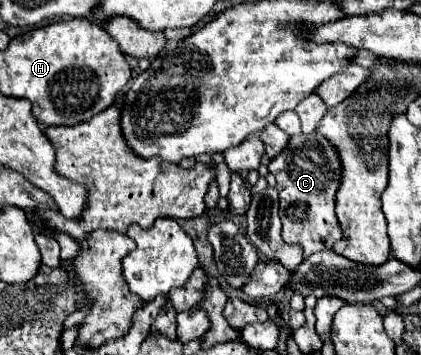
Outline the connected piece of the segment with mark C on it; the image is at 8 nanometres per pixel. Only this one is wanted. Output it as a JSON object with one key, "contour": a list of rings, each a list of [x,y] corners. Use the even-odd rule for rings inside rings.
{"contour":[[[311,133],[311,135],[297,135],[291,137],[289,147],[279,153],[275,159],[271,159],[269,163],[269,171],[275,175],[277,179],[277,189],[279,189],[279,217],[283,223],[283,241],[287,245],[299,245],[303,249],[303,257],[307,259],[311,253],[319,253],[325,249],[331,249],[335,241],[341,239],[341,227],[337,223],[335,217],[335,191],[339,185],[339,161],[337,161],[337,153],[333,153],[333,147],[323,141],[323,137],[319,133]]]}

